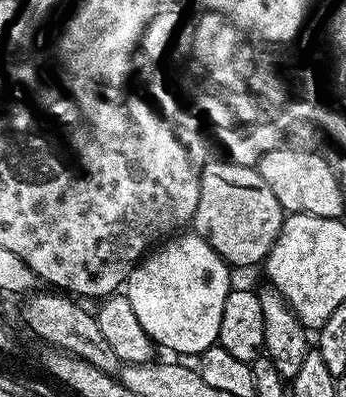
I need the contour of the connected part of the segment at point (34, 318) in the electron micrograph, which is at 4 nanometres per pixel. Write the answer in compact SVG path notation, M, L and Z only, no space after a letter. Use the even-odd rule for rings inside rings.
M35 291L26 298L23 305L23 321L31 333L36 333L44 342L44 346L60 349L62 353L71 353L80 357L85 363L91 363L105 373L114 374L120 368L117 355L113 355L113 347L101 335L101 329L95 322L92 310L82 309L74 296L64 295L59 291Z

